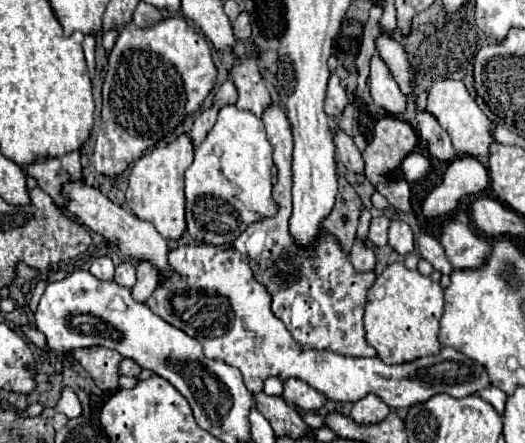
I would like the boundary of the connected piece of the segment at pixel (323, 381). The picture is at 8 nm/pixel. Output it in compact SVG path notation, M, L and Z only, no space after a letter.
M179 246L171 250L169 262L175 278L159 284L147 300L147 306L191 338L199 338L205 346L205 356L239 368L249 392L261 392L265 378L281 376L283 380L301 378L335 402L357 402L361 396L377 392L391 408L409 408L417 402L427 402L435 394L465 398L491 386L487 370L455 348L443 348L435 356L417 358L399 366L385 364L377 356L353 358L335 352L303 350L289 336L285 324L273 316L271 296L255 280L249 258L229 246Z

